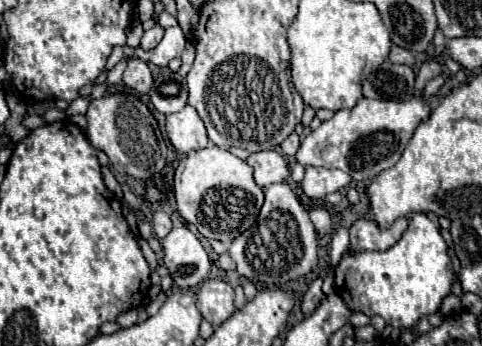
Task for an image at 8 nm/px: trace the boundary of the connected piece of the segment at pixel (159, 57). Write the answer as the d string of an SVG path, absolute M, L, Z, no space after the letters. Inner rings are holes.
M168 27L166 33L164 33L164 37L162 37L162 41L154 49L144 51L144 49L136 47L134 49L134 57L142 57L144 61L150 61L154 65L164 67L164 65L168 65L170 59L182 55L184 43L186 43L186 39L184 39L182 29L180 27Z

